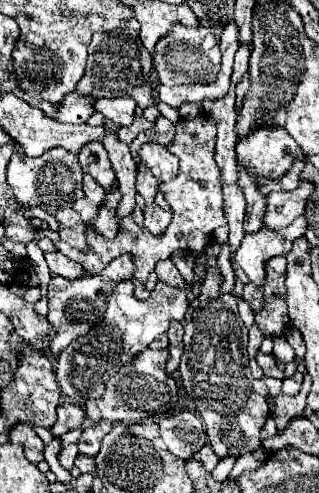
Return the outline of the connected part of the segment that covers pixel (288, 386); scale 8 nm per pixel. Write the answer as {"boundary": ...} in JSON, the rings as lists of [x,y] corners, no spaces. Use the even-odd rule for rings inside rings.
{"boundary":[[[296,373],[292,379],[282,381],[282,393],[286,395],[298,395],[302,389],[302,373]]]}

